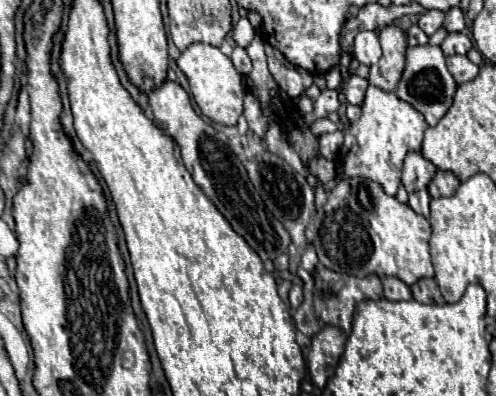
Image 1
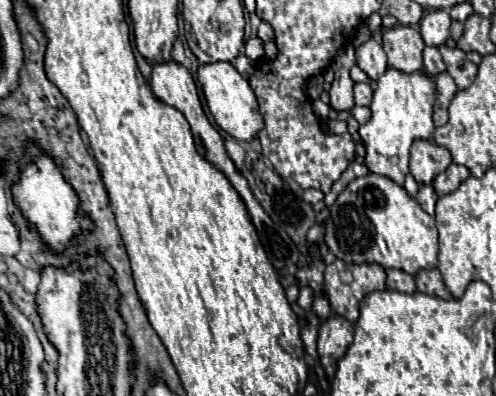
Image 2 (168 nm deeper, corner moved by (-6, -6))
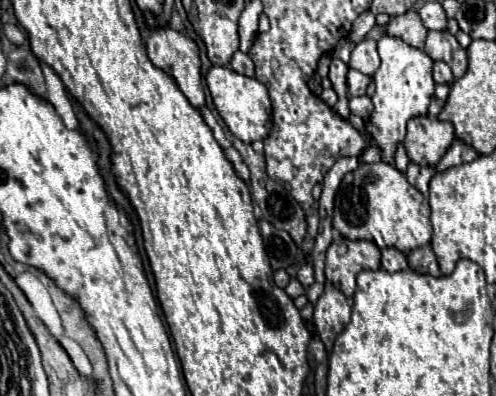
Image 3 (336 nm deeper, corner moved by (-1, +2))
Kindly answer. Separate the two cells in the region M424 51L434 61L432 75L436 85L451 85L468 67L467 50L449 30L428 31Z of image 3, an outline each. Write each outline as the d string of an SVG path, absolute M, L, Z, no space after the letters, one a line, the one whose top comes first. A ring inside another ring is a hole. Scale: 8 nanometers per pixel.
M449 30L428 31L424 42L424 51L433 61L445 62L453 71L454 78L461 78L465 74L468 67L467 50L461 47L456 35L451 34Z
M434 61L432 75L436 85L451 85L456 78L453 77L453 71L445 62Z

